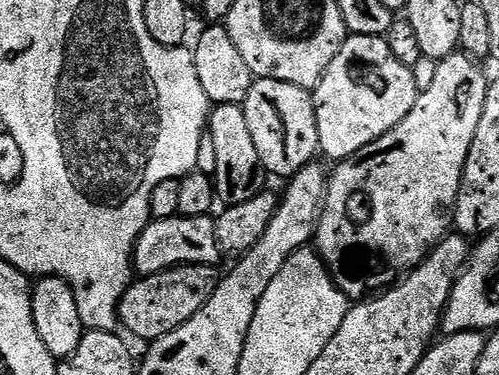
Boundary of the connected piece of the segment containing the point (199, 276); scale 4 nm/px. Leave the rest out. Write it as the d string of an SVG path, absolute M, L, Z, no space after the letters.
M176 265L173 269L133 280L120 300L119 324L125 325L134 336L141 337L144 343L154 342L182 327L182 323L198 315L214 295L221 278L216 271L216 265Z

